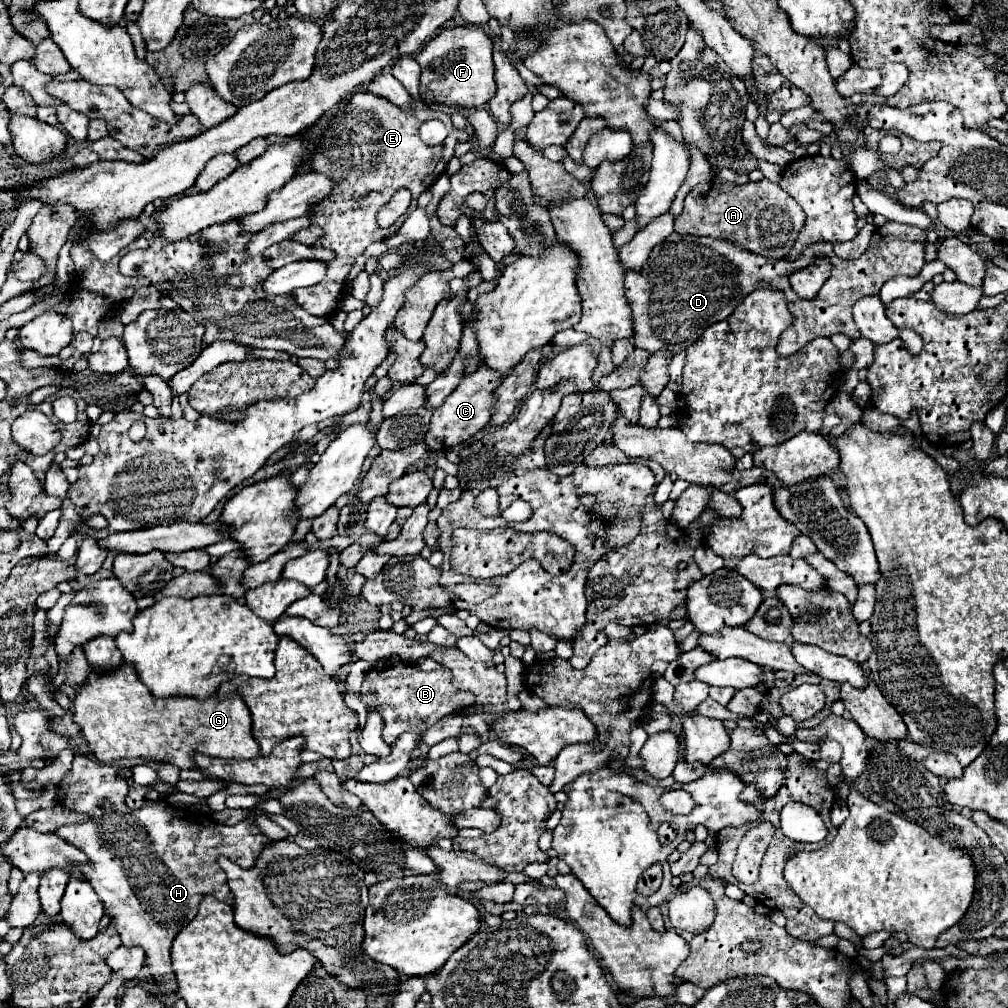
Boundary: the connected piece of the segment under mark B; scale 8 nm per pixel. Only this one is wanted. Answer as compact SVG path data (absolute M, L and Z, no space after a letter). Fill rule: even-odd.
M393 658L379 661L377 664L381 664L381 667L375 666L371 669L365 675L361 687L361 693L377 693L377 701L371 707L379 709L383 717L383 741L387 745L393 745L405 729L411 729L421 721L433 725L441 717L449 713L461 713L465 707L475 703L475 697L471 693L461 691L451 683L451 673L447 667L439 667L435 671L421 671L417 665L400 661Z

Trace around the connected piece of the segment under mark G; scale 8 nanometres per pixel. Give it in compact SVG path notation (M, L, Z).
M121 663L119 667L109 669L109 671L97 671L97 669L91 667L87 679L77 687L77 695L75 695L75 701L73 701L73 721L77 725L81 725L83 737L87 739L87 745L89 745L89 751L101 763L111 763L113 759L123 759L123 757L129 757L129 759L141 757L141 759L147 759L147 761L167 761L167 763L177 765L179 769L193 769L195 767L195 763L193 763L195 753L203 753L203 755L209 755L209 757L223 757L223 759L253 759L253 757L259 755L259 745L253 741L253 735L251 735L251 713L243 705L241 697L219 699L217 695L211 695L207 699L197 699L197 697L165 697L165 699L159 699L159 697L153 697L149 693L149 689L145 689L145 685L141 685L141 679L139 679L139 675L137 675L137 671L131 663Z

